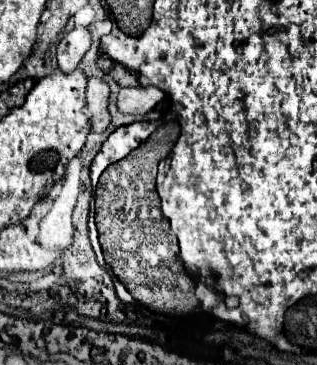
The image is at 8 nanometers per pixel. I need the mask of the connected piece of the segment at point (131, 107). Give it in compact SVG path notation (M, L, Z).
M120 88L118 98L116 98L116 106L122 114L130 114L130 116L142 116L148 114L150 110L156 108L156 104L160 104L164 98L164 92L158 88Z

